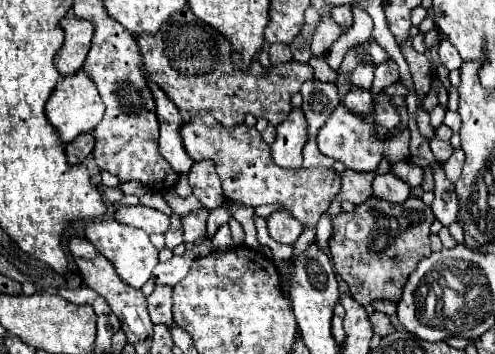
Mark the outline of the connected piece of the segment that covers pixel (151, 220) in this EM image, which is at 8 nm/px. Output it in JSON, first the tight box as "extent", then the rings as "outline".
{"extent":[114,204,170,234],"outline":[[[142,204],[126,206],[126,208],[118,210],[114,214],[114,218],[122,224],[144,230],[146,234],[166,234],[166,230],[170,228],[170,216],[166,216],[164,212],[160,212],[156,208],[148,208]]]}

